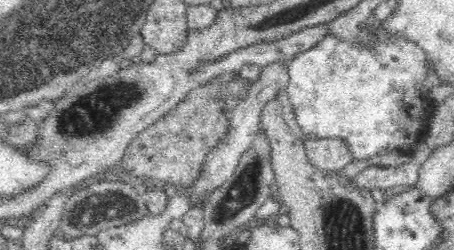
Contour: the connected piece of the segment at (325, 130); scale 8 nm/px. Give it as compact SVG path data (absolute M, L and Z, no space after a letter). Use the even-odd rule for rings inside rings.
M380 21L371 27L361 24L357 43L341 41L327 33L321 41L288 63L287 95L303 134L317 139L345 141L353 153L353 160L367 161L386 148L390 152L412 155L417 143L425 141L429 133L430 116L435 112L427 94L430 89L423 91L421 85L428 67L425 52L416 43L400 37L386 37L380 33L381 30ZM373 27L377 27L376 32L370 34ZM369 39L373 41L372 47L367 47Z

